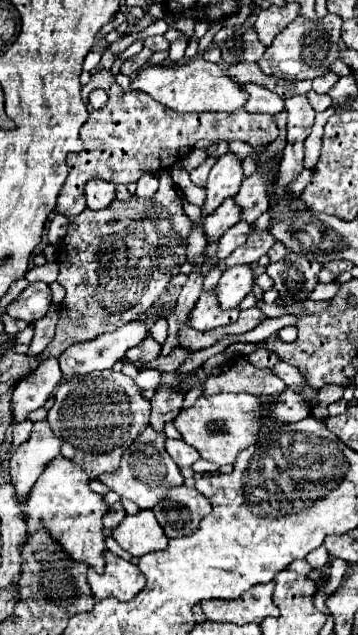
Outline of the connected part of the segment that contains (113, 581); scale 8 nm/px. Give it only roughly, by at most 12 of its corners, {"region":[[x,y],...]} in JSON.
{"region":[[105,552],[105,572],[89,570],[97,600],[127,602],[147,582],[137,564]]}

